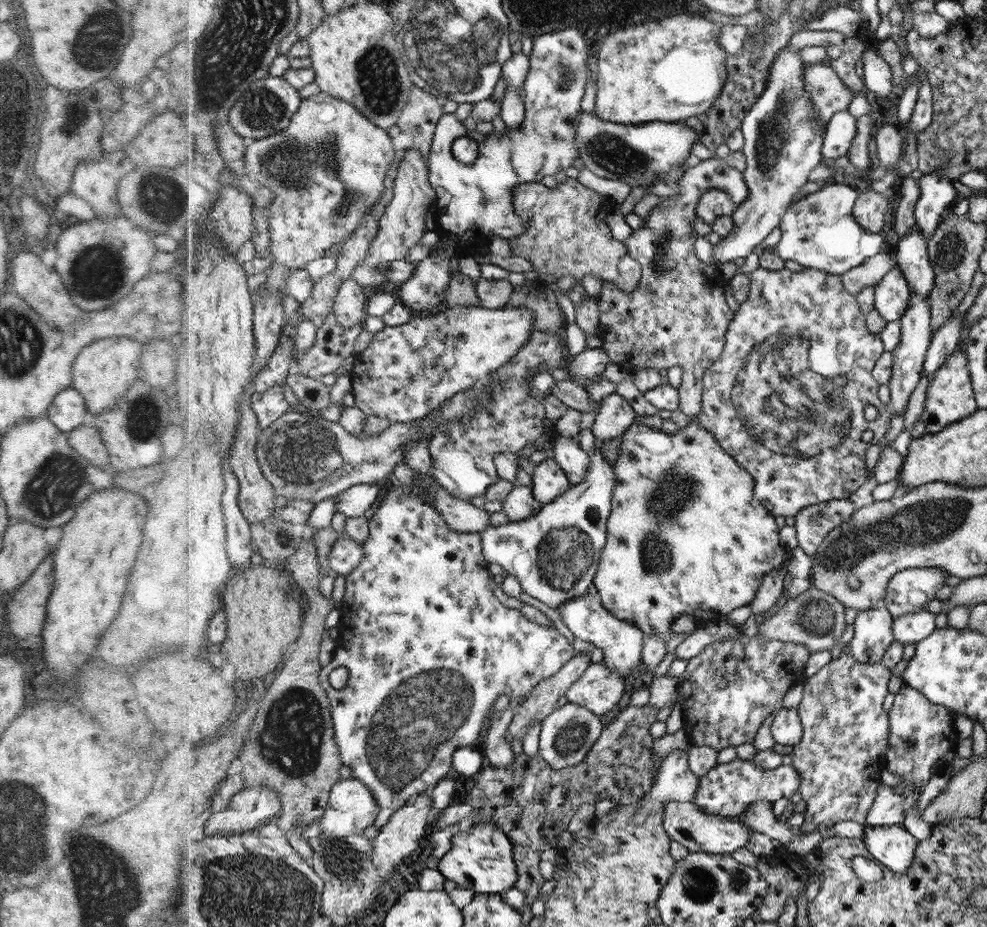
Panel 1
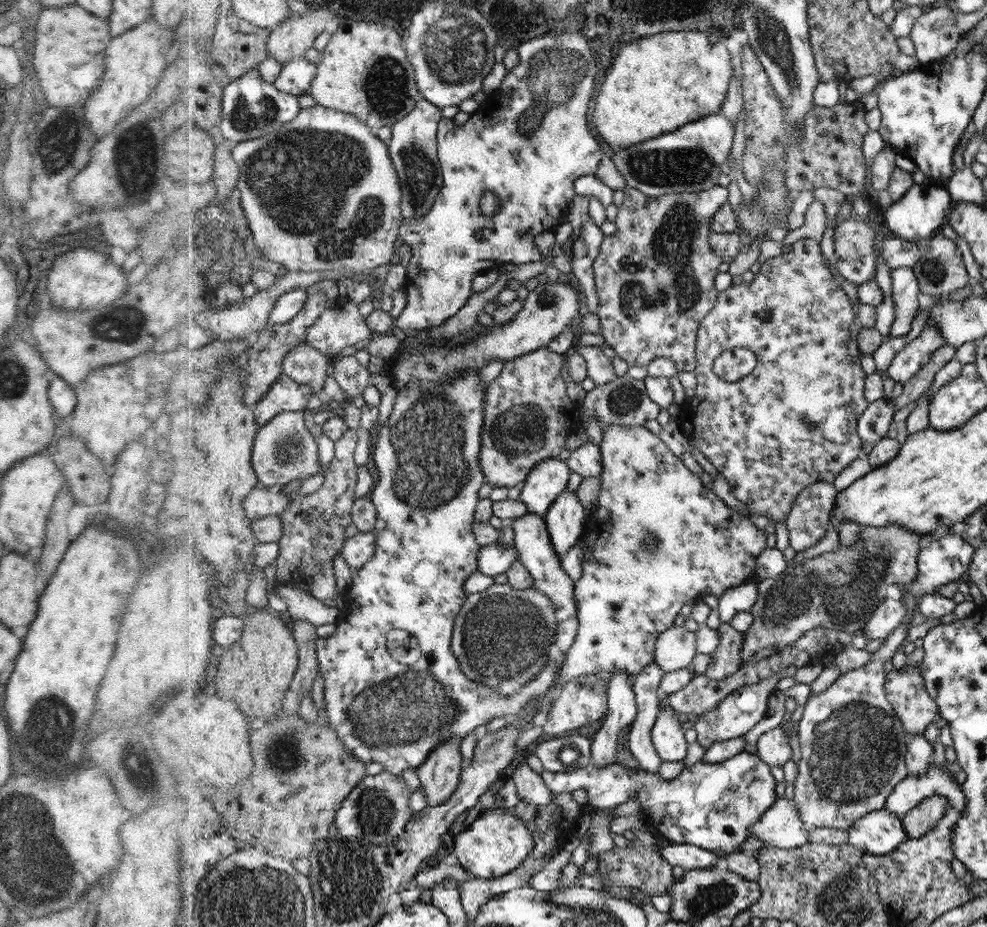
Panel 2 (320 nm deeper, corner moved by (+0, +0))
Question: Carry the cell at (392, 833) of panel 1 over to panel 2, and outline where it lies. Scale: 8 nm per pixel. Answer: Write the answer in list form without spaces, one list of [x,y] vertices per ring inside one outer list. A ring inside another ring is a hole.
[[[450,739],[436,747],[430,758],[418,768],[422,786],[434,807],[444,804],[456,790],[463,764],[461,739]]]

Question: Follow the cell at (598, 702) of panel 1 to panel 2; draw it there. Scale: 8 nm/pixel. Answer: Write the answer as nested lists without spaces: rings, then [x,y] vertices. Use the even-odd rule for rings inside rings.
[[[582,674],[566,683],[557,695],[550,713],[542,719],[543,734],[541,739],[563,736],[577,732],[581,726],[596,722],[607,714],[610,701],[607,696],[608,682],[595,674]]]

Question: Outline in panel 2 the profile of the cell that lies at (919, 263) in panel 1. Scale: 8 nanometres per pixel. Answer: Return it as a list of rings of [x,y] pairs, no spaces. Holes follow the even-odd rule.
[[[925,180],[922,184],[914,183],[902,199],[882,210],[880,218],[899,239],[926,243],[945,224],[951,201],[946,187]]]

